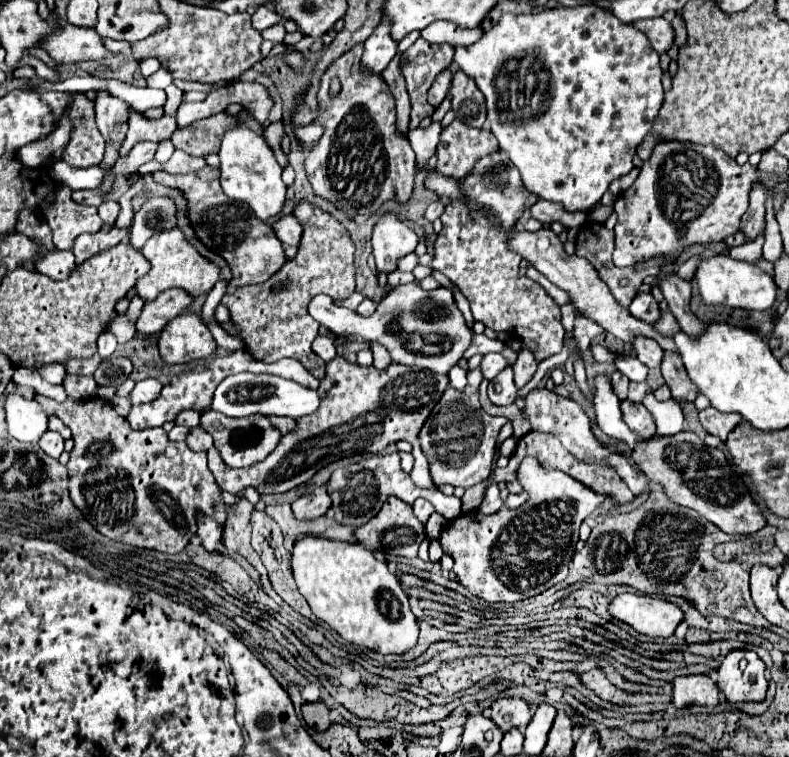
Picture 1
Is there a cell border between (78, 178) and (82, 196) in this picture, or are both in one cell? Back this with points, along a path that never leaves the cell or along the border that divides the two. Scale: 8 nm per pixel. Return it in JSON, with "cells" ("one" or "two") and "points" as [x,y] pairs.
{"cells":"two","points":[[73,191],[96,189],[96,187],[99,187],[100,183],[102,183],[103,178],[105,177],[105,171]]}

